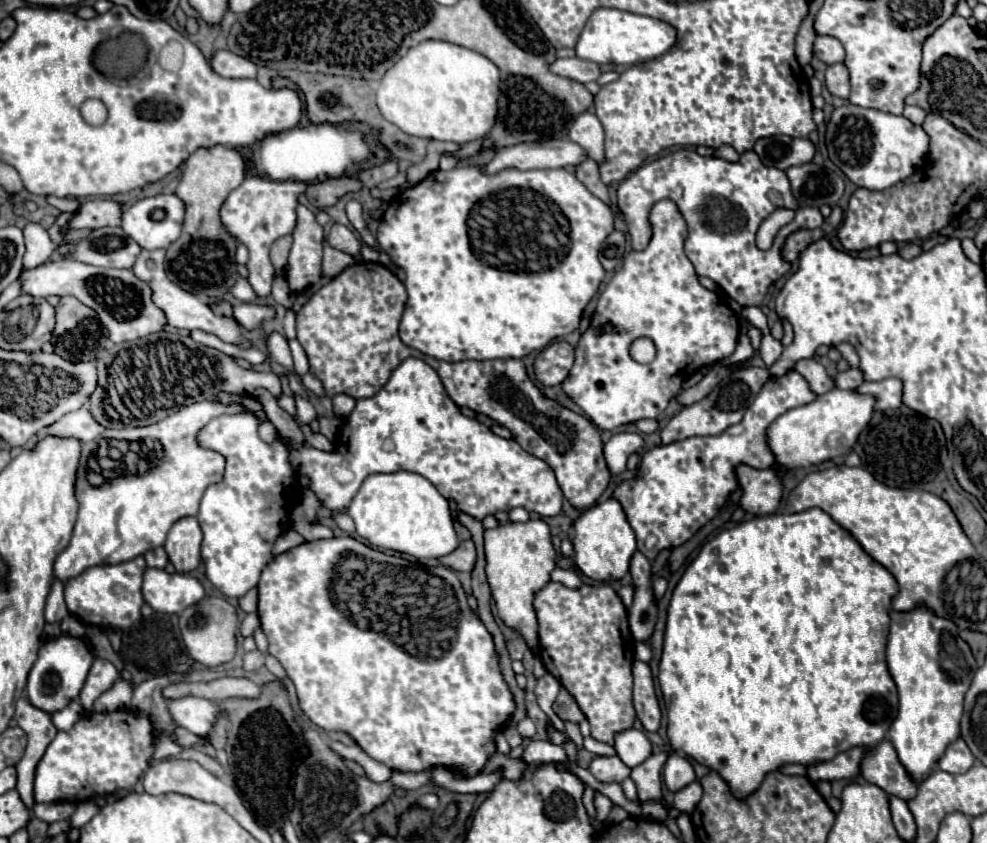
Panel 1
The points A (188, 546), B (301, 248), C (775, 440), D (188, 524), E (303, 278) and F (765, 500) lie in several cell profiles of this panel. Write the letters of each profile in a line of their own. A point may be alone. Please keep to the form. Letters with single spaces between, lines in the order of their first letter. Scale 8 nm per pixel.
A D
B E
C
F

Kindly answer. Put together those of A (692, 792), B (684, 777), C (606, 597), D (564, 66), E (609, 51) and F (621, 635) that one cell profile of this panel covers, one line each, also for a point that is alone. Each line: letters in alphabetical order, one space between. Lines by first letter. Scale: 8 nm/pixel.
A
B
C F
D
E

